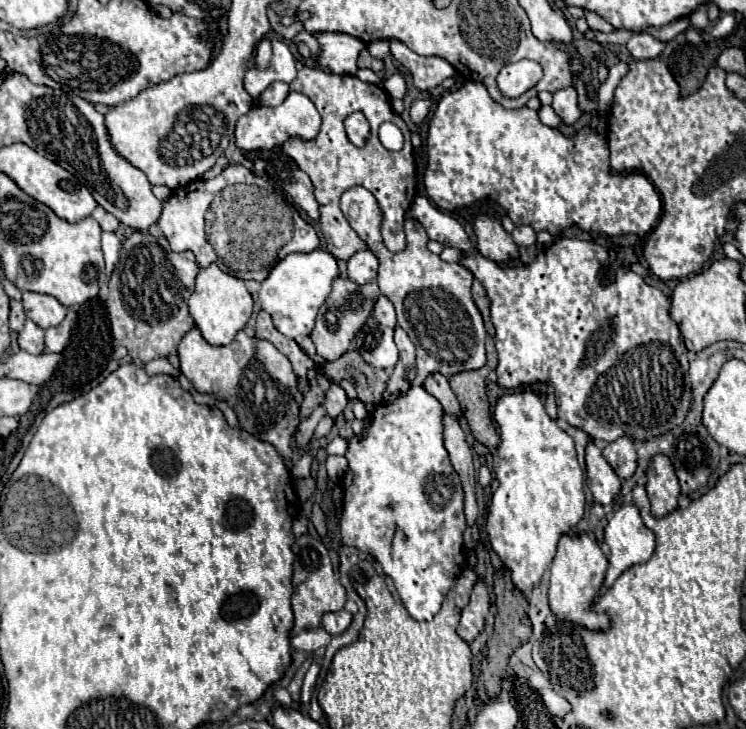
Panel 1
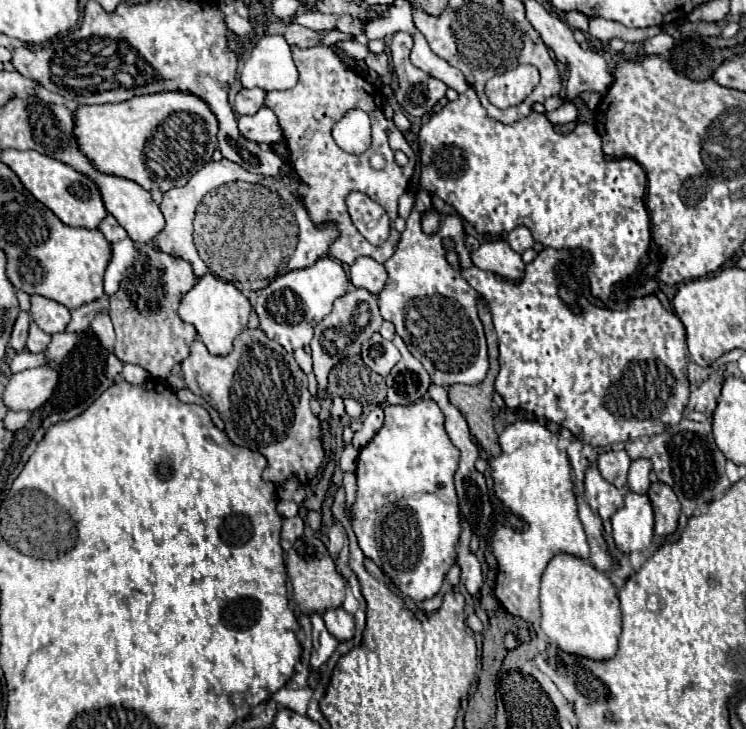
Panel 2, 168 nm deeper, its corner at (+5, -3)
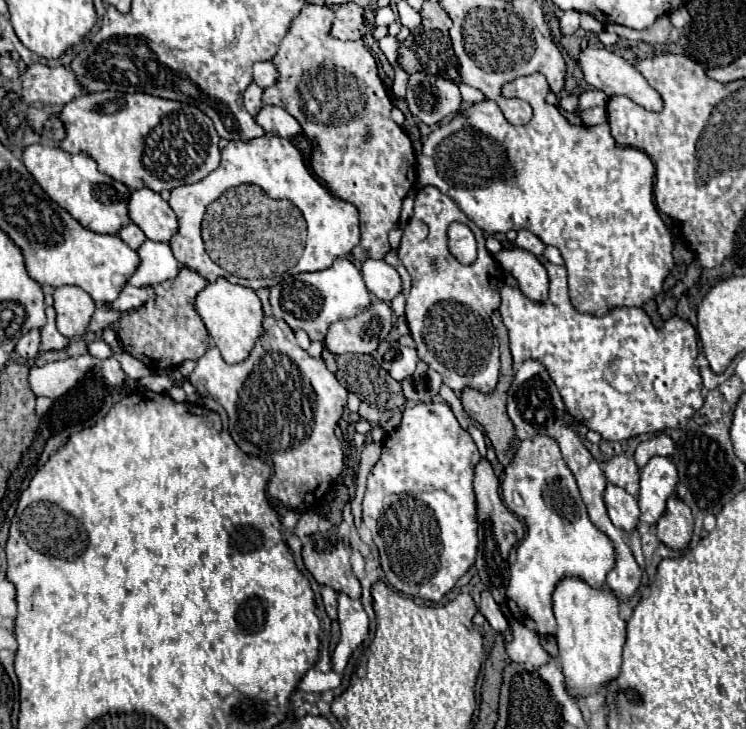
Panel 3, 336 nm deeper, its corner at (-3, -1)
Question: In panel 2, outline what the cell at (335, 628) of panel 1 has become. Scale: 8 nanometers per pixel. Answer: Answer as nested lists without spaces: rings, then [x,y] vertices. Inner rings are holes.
[[[343,608],[327,610],[327,612],[323,614],[323,620],[325,620],[327,630],[329,630],[339,642],[353,638],[353,634],[355,634],[355,622],[353,622],[353,616],[347,614]]]

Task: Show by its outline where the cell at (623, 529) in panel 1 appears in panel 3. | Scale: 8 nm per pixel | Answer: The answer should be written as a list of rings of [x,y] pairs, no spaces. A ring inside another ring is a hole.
[[[653,456],[641,468],[641,492],[639,492],[639,508],[641,522],[655,524],[659,516],[665,512],[665,502],[675,494],[675,486],[679,482],[677,468],[667,456]]]

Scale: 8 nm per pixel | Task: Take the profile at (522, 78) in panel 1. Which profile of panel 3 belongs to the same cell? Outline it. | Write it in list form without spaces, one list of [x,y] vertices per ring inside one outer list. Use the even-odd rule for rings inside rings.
[[[534,73],[522,77],[507,84],[503,94],[529,102],[530,93],[533,116],[529,124],[511,126],[491,100],[473,104],[427,136],[417,156],[417,186],[439,188],[487,234],[505,234],[525,228],[539,236],[543,244],[559,248],[569,274],[571,302],[579,312],[603,316],[615,306],[641,306],[649,302],[661,294],[663,282],[675,266],[671,254],[675,240],[679,242],[679,236],[673,236],[653,202],[655,170],[651,158],[641,150],[619,148],[611,136],[609,124],[593,128],[569,124],[557,106],[547,104],[545,97],[550,89],[545,76]],[[519,80],[538,90],[533,92],[530,87],[519,86]]]

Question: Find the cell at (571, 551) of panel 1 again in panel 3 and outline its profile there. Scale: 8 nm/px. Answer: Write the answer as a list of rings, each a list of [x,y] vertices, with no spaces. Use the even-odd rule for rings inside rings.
[[[563,578],[553,592],[553,612],[557,620],[557,646],[561,672],[569,696],[601,692],[619,676],[621,652],[625,644],[625,622],[619,616],[619,600],[609,590],[595,590],[579,578]]]

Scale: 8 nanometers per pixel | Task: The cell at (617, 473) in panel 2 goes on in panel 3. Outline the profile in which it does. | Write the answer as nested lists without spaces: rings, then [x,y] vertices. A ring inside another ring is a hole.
[[[621,454],[621,456],[609,458],[605,464],[605,476],[611,484],[627,490],[631,496],[639,494],[641,472],[639,472],[639,468],[631,456]]]

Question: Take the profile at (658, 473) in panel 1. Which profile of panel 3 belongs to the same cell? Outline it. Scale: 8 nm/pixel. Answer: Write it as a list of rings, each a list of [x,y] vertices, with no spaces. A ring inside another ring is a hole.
[[[677,496],[667,500],[665,514],[655,524],[655,536],[671,550],[683,550],[693,536],[693,514]]]

